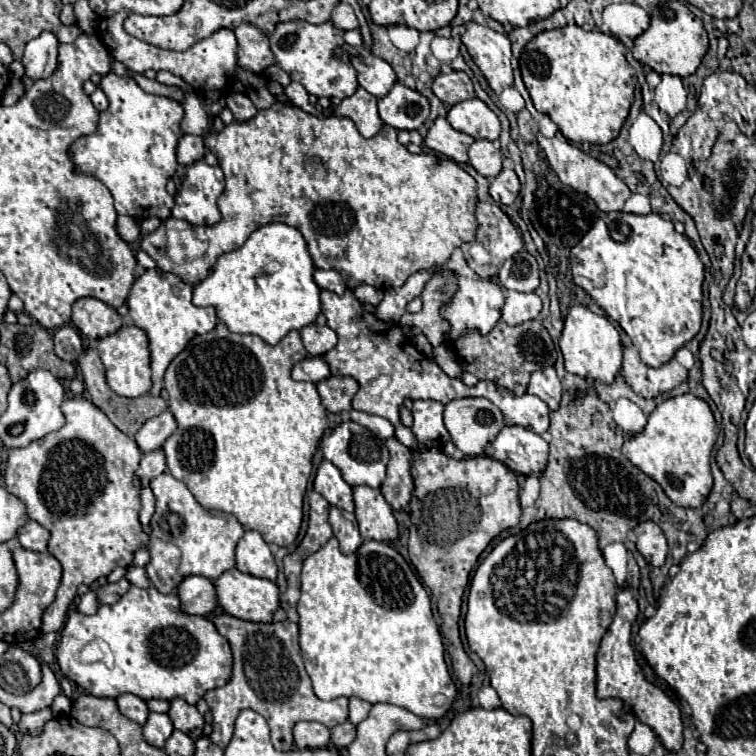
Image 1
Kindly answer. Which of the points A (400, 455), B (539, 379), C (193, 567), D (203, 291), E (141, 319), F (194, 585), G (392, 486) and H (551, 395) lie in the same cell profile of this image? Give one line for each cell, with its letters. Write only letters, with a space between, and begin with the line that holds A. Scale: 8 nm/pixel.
A G
B H
C
D
E
F

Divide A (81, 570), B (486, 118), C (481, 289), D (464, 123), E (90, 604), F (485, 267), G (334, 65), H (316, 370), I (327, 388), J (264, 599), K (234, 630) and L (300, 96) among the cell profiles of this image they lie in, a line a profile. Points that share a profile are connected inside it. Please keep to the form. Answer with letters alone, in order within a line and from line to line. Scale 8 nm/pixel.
A
B D
C
E
F
G
H
I
J
K
L

